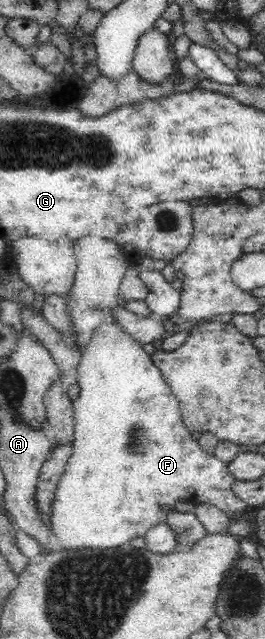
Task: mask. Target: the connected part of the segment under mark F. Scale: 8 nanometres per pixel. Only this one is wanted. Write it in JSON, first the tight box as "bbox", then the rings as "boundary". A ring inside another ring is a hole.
{"bbox":[53,314,248,549],"boundary":[[[110,314],[105,320],[96,325],[95,330],[88,339],[88,343],[84,345],[83,352],[80,353],[80,359],[77,363],[77,383],[80,386],[80,393],[79,397],[72,402],[74,405],[73,450],[54,492],[53,504],[53,533],[61,540],[64,549],[115,548],[120,544],[133,540],[133,538],[137,538],[137,536],[144,537],[152,526],[167,520],[170,512],[175,510],[175,504],[179,500],[192,502],[194,505],[211,503],[227,513],[229,518],[247,510],[248,504],[243,502],[238,496],[235,496],[235,493],[232,491],[235,480],[227,470],[227,465],[219,457],[216,457],[214,453],[206,453],[197,441],[191,439],[189,430],[183,424],[178,399],[171,392],[166,380],[163,379],[162,372],[155,366],[154,361],[145,352],[141,343],[125,332],[125,329],[113,318],[113,314]]]}

